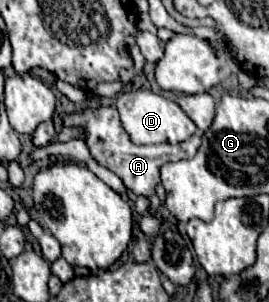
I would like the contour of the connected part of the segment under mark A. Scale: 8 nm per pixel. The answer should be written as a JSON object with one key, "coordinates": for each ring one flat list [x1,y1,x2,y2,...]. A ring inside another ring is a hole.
{"coordinates":[[102,106,98,110,80,110,72,112,64,118,64,126,84,126,86,128,86,146,92,154,92,158,112,170,124,184,138,196,152,196,156,192,156,184,160,182,160,166,167,162,176,162,182,159,191,159,200,144,202,144,202,132,196,132,186,142,175,145,160,143,157,145,136,145,128,138,126,130,122,128,120,116,116,108]]}

